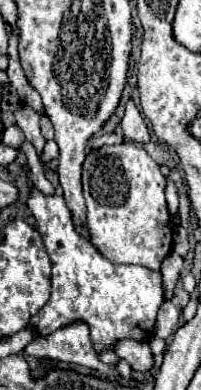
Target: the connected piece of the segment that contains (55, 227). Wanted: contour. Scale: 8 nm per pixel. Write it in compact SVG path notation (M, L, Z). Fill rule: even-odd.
M31 185L27 207L37 221L37 231L43 237L53 265L51 299L37 315L31 317L29 327L35 327L39 335L49 335L73 321L85 323L89 327L95 353L107 353L123 339L151 339L155 333L157 311L165 301L161 271L151 271L139 265L113 265L107 261L93 243L77 231L63 195L45 195Z

